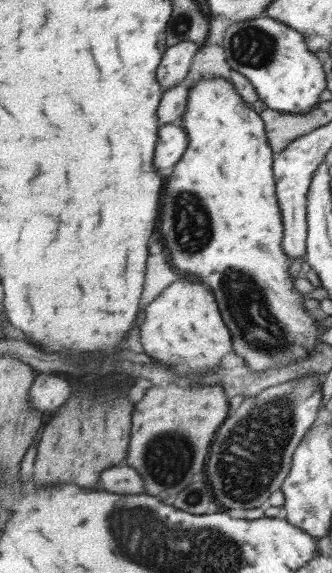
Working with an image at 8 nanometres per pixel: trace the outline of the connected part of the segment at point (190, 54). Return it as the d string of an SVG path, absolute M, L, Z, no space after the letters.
M188 40L168 48L159 66L158 80L165 92L185 83L188 77L194 56L199 52L203 43Z

